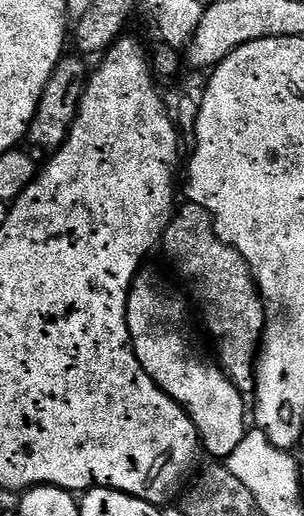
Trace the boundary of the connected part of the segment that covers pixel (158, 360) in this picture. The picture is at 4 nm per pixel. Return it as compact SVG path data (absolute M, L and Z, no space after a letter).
M147 271L136 274L132 290L128 293L128 330L132 350L138 363L142 363L142 371L146 371L157 387L183 407L186 415L190 415L194 427L200 432L203 452L207 456L209 453L212 457L227 459L234 447L242 443L246 432L246 397L238 391L238 387L234 387L215 360L207 361L200 354L192 338L189 302L181 297L158 274Z

